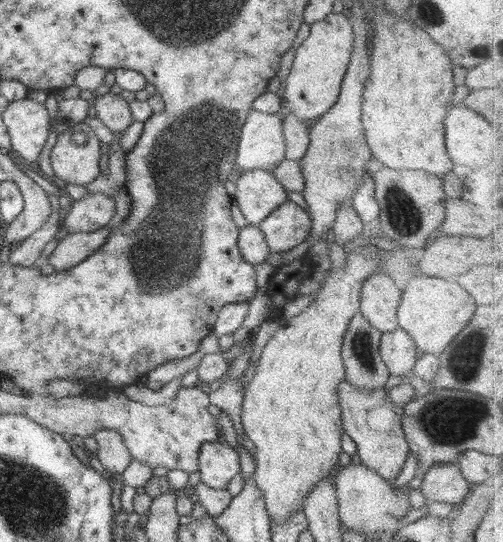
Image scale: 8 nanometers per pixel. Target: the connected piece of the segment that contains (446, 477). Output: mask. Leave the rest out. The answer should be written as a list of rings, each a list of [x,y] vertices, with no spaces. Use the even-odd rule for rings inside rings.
[[[449,463],[433,464],[422,475],[422,478],[423,481],[421,483],[420,494],[422,494],[426,503],[430,503],[432,501],[448,502],[448,504],[452,504],[457,507],[465,500],[472,485],[464,478],[458,465]]]

